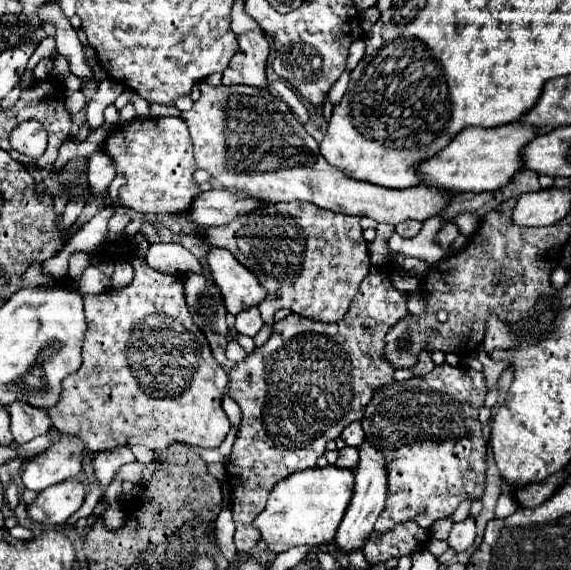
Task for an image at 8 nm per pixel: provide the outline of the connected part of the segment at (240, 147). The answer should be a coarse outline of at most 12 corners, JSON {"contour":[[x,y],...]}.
{"contour":[[200,83],[198,169],[264,203],[386,223],[448,201],[328,165],[270,91]]}

